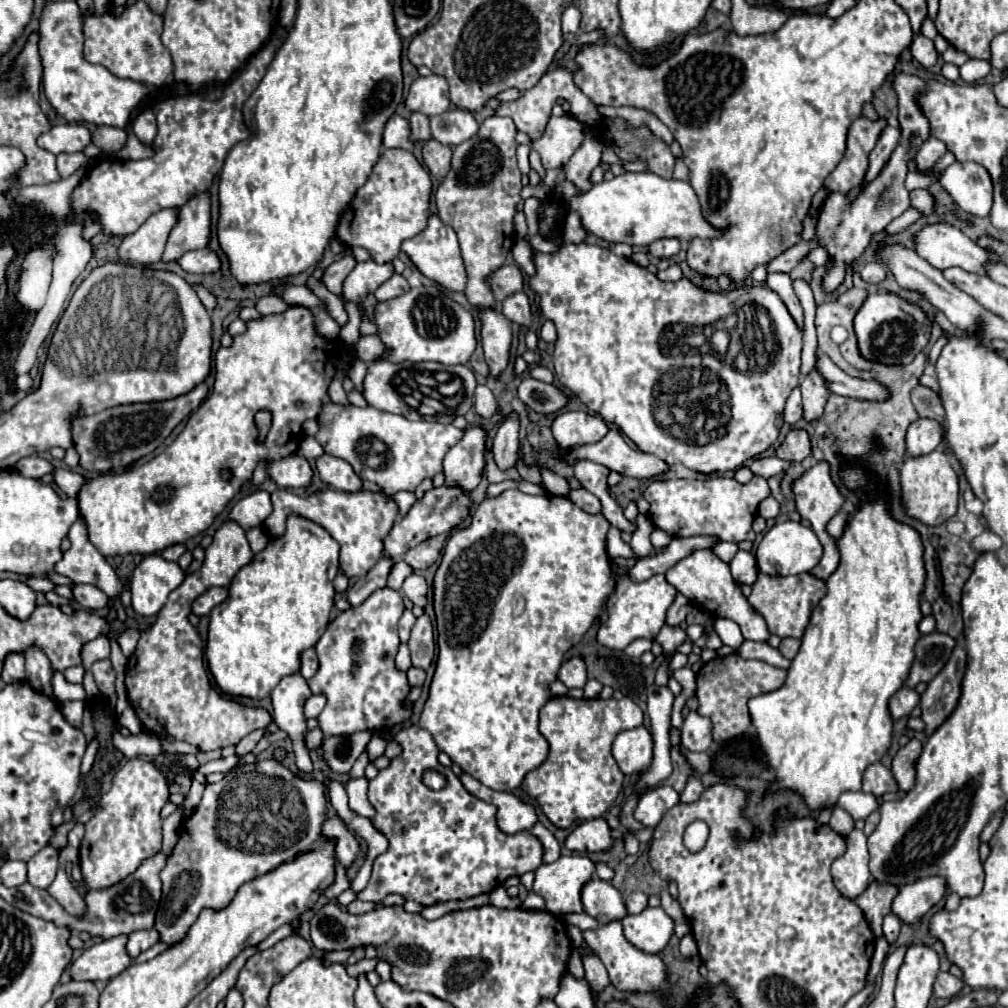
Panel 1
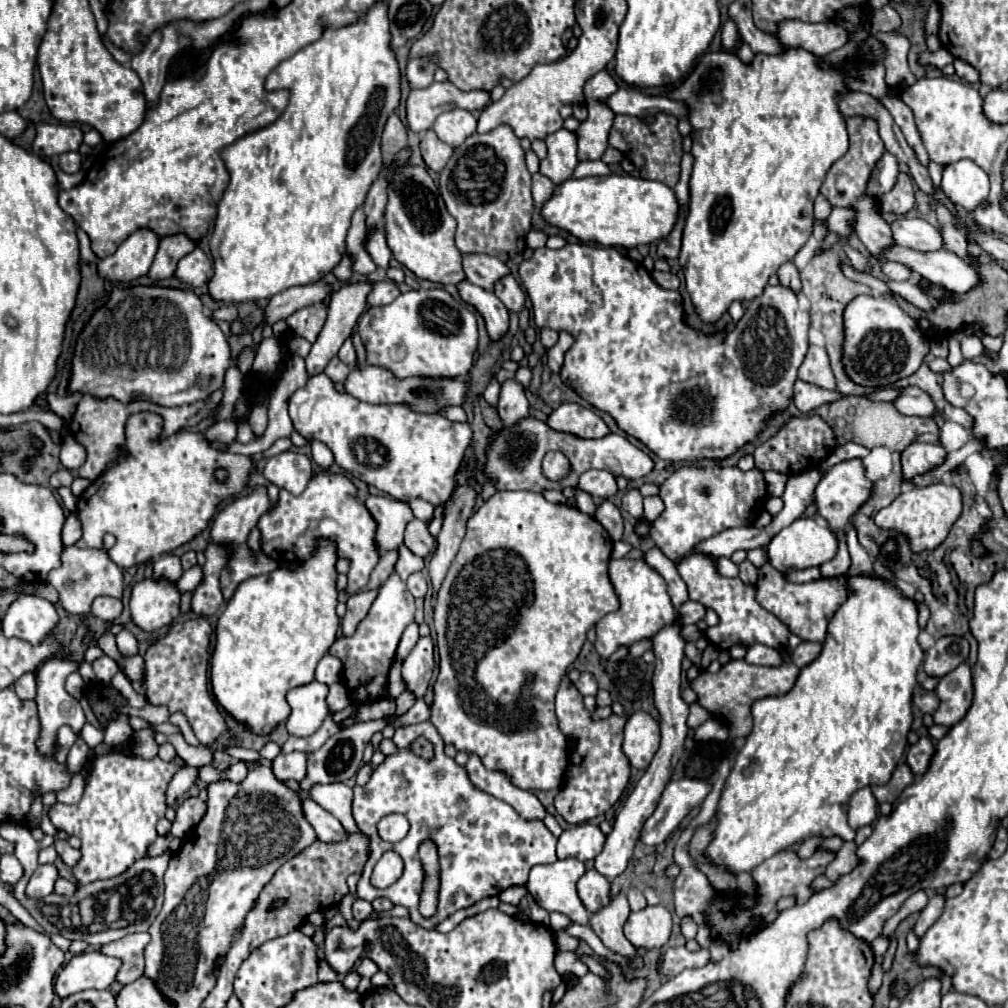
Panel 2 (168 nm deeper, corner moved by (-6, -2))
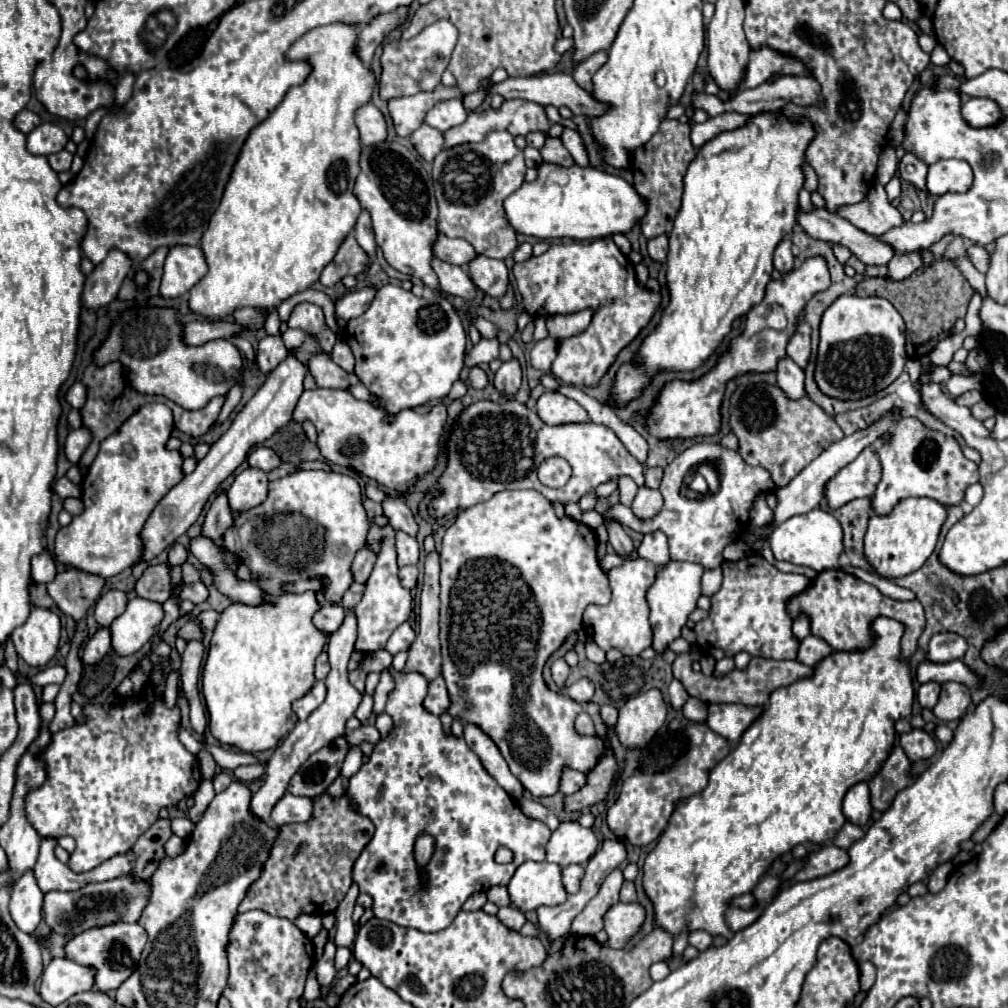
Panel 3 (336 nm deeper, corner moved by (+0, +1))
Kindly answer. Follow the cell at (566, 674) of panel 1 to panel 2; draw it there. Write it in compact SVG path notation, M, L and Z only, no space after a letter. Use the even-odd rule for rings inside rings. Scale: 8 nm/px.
M582 673L580 679L576 681L576 687L582 695L596 695L598 693L598 685L596 685L596 679L592 673Z

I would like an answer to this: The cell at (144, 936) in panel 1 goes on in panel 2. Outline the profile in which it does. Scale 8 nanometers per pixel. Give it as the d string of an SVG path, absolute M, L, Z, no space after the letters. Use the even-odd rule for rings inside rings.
M132 933L132 935L124 935L122 939L100 947L100 953L110 955L110 957L118 957L122 961L122 967L116 975L116 981L120 985L128 985L128 983L136 981L138 977L142 977L142 973L144 973L144 947L148 943L150 943L148 933Z

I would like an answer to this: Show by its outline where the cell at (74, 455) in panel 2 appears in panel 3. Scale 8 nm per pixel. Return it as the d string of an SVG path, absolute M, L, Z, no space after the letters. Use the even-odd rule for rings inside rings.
M78 428L78 430L72 430L68 436L66 436L66 442L64 442L64 454L66 458L72 462L72 464L78 464L80 456L84 454L86 446L90 444L90 432L86 428Z

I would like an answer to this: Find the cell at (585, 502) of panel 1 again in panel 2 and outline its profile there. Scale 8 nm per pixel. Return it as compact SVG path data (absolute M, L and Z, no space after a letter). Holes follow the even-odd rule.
M604 501L604 503L598 505L596 519L598 519L598 523L602 523L602 527L608 531L608 535L614 541L620 541L622 539L622 533L624 533L622 515L620 515L620 511L610 501Z

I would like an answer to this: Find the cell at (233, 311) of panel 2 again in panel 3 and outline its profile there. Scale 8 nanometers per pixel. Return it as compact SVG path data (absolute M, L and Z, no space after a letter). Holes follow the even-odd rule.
M238 308L236 312L232 312L232 318L242 322L246 328L254 330L254 328L262 328L264 320L262 320L262 312L254 310L254 308Z

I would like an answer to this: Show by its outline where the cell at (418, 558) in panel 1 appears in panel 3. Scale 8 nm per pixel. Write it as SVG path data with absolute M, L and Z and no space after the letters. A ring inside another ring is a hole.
M388 496L388 498L382 502L382 508L384 508L384 514L390 518L390 526L392 526L394 530L402 530L402 532L406 532L406 534L412 536L412 538L418 536L416 518L414 518L412 510L404 504L402 498L398 498L398 496Z

